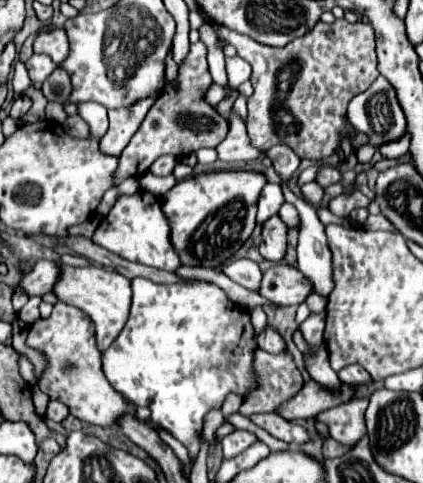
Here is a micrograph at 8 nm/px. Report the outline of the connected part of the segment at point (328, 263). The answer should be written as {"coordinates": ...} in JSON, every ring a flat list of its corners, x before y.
{"coordinates":[[282,179,281,188,285,201,296,205,300,213,300,237,298,237,298,269,312,281,316,293,328,297,332,291,332,257,326,245,324,225,320,223,316,211,300,201,287,185,288,179]]}

